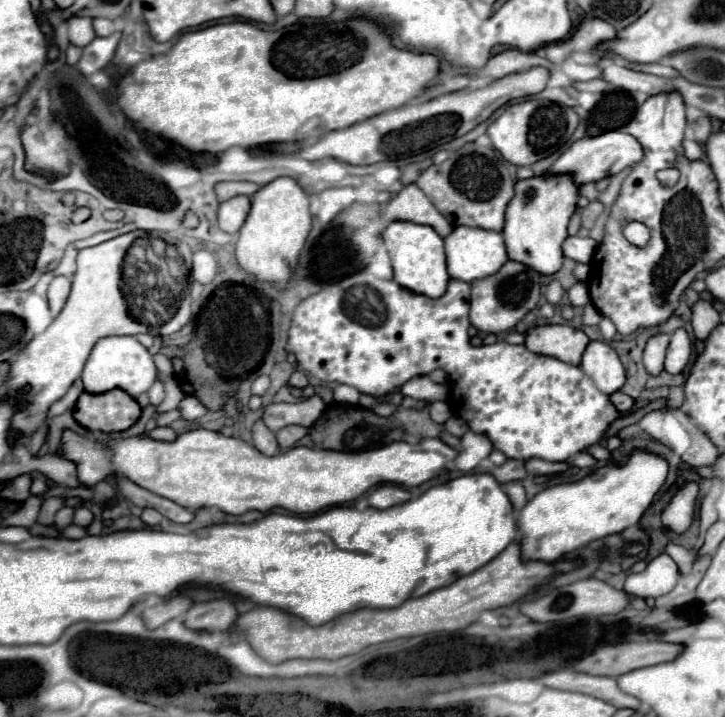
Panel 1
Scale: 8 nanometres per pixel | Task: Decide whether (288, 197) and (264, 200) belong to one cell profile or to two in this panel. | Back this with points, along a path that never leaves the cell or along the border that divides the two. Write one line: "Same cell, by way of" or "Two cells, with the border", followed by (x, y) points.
Same cell, by way of (275, 194)

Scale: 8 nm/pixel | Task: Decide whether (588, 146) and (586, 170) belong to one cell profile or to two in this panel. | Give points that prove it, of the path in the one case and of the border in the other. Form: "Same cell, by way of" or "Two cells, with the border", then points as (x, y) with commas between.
Same cell, by way of (583, 163)

